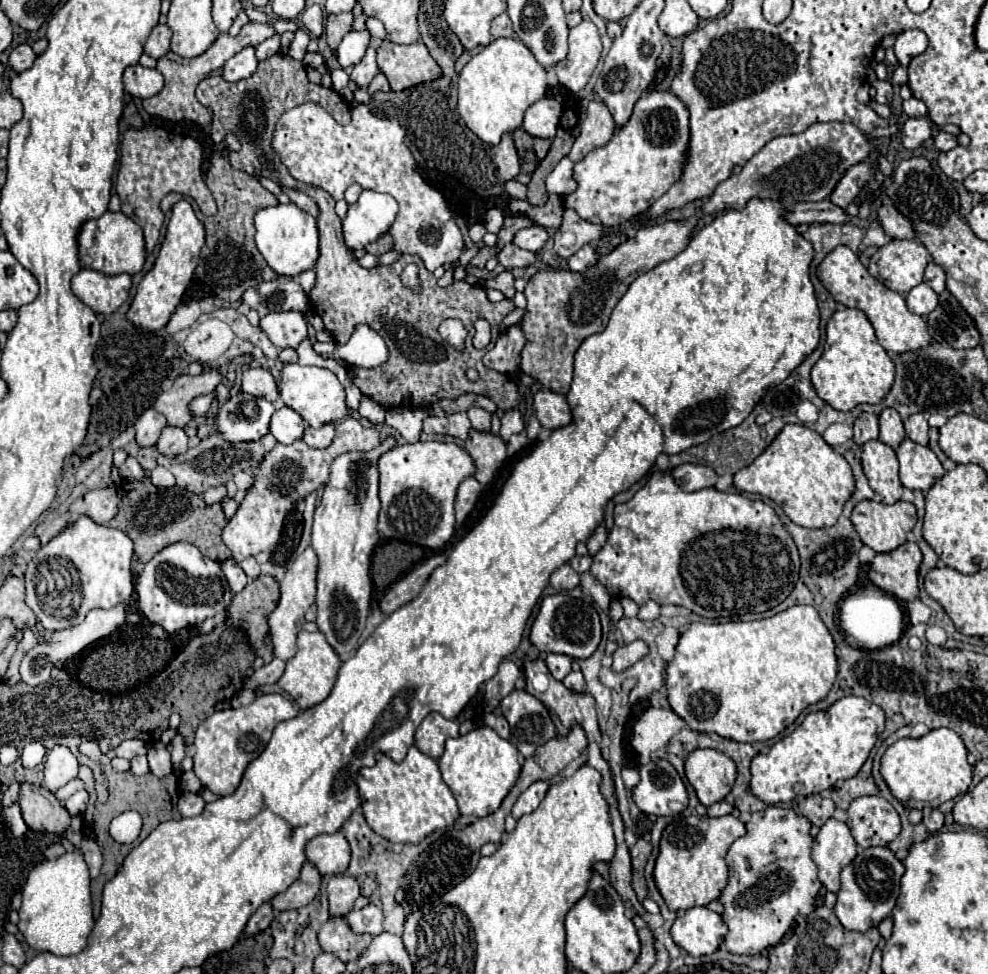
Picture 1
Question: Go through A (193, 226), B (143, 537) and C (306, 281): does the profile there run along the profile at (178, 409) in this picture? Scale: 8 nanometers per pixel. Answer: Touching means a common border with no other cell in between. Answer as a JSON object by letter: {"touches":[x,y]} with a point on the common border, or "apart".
{"A":"apart","B":"apart","C":"apart"}

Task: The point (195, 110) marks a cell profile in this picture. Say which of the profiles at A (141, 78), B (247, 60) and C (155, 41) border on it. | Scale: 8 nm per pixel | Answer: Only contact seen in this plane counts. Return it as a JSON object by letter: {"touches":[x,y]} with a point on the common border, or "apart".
{"A":{"touches":[163,84]},"B":{"touches":[237,53]},"C":{"touches":[163,55]}}

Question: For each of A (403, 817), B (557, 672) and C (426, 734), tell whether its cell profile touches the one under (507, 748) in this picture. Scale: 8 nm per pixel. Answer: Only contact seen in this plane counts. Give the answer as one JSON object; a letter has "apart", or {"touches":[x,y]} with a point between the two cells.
{"A":{"touches":[448,787]},"B":"apart","C":{"touches":[445,741]}}

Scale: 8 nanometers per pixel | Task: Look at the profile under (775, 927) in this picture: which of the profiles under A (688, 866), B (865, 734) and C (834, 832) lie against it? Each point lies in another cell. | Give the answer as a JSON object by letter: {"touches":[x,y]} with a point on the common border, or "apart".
{"A":{"touches":[727,861]},"B":{"touches":[779,804]},"C":{"touches":[815,863]}}

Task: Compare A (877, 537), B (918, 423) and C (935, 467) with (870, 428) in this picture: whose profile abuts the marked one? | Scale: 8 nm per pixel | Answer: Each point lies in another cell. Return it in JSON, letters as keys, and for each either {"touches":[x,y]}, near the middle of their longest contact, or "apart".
{"A":"apart","B":"apart","C":"apart"}

